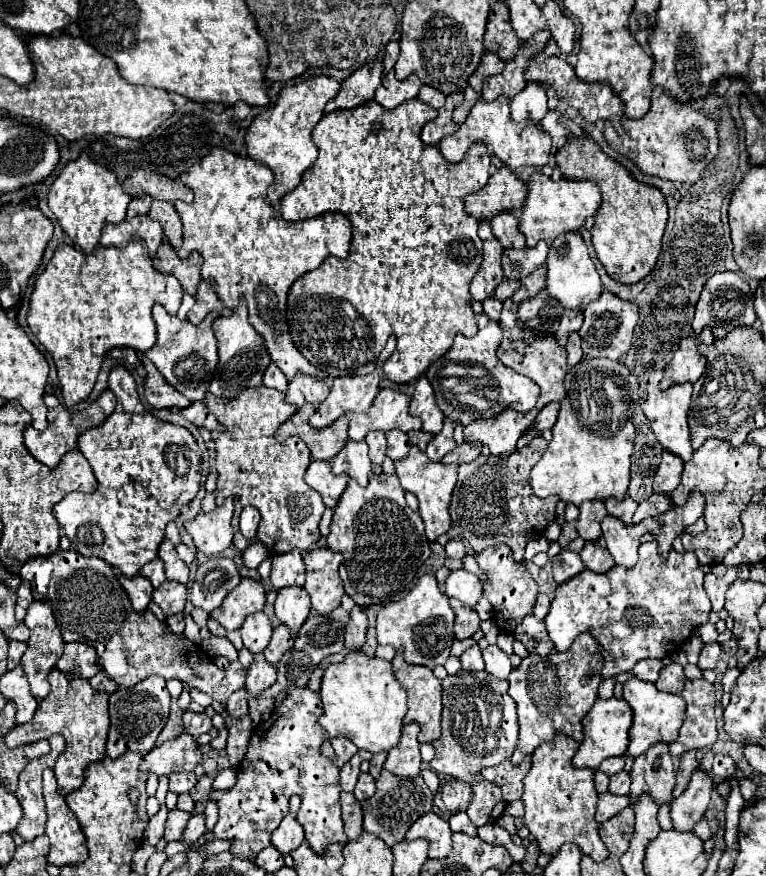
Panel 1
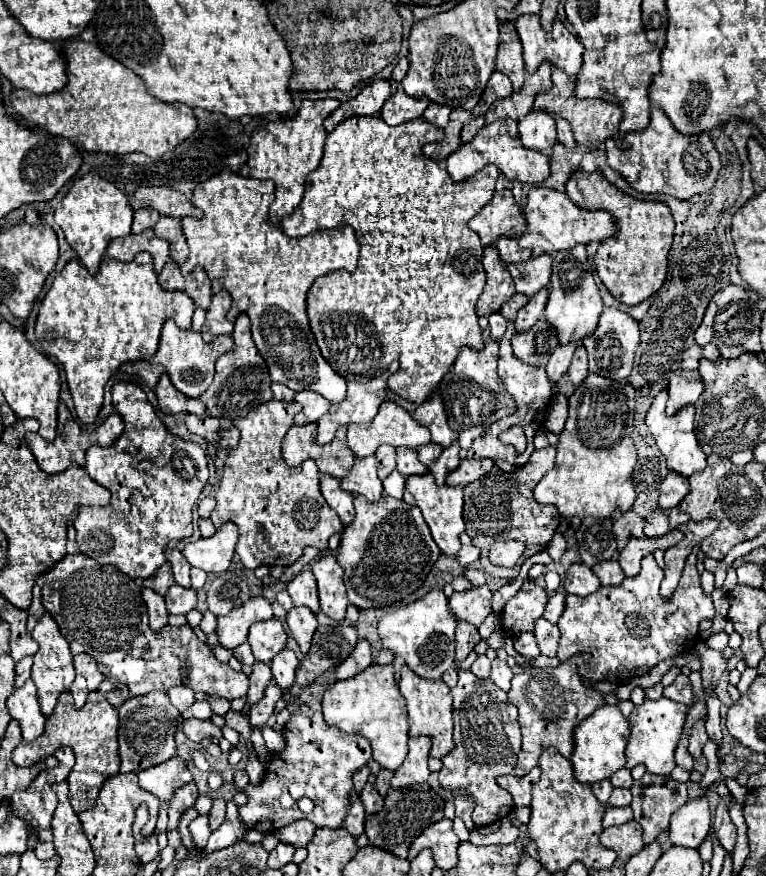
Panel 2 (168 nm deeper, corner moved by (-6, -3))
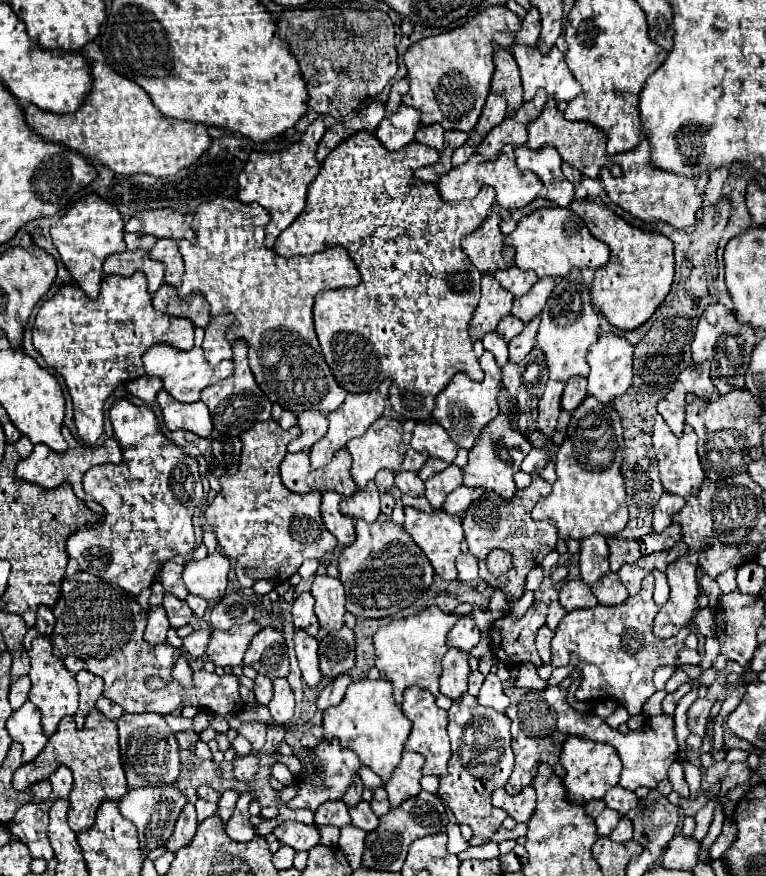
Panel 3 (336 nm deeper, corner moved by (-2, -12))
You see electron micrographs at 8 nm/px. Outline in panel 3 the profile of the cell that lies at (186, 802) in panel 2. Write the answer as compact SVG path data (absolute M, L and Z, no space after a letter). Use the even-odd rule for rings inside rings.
M187 802L185 808L183 808L183 812L181 812L181 816L179 816L177 822L175 822L175 830L173 830L171 838L165 842L167 850L177 852L177 850L183 848L185 844L189 844L191 836L193 836L195 830L197 830L197 824L199 824L199 822L197 822L197 818L195 818L195 804Z

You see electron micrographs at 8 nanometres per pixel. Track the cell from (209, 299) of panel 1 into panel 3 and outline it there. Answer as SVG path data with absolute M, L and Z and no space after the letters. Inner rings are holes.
M219 314L219 316L213 316L209 326L205 328L203 350L205 350L205 358L211 366L219 364L221 360L229 360L233 356L231 344L225 338L225 332L233 320L235 320L233 314Z

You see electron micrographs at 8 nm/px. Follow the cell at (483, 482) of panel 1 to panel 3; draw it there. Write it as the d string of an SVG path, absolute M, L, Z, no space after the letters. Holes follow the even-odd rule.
M533 474L531 484L525 490L517 490L513 498L505 500L499 494L493 494L491 490L485 492L479 500L475 500L465 516L463 516L463 530L465 530L465 540L469 544L469 554L473 554L479 560L479 578L485 580L489 586L499 588L507 602L513 604L521 598L525 590L525 578L531 568L539 566L541 560L555 550L557 542L557 528L553 528L547 522L537 522L531 518L531 510L535 502L551 492L551 482L541 478L541 474ZM493 548L503 548L513 554L513 570L509 570L505 576L491 576L485 568L485 558Z

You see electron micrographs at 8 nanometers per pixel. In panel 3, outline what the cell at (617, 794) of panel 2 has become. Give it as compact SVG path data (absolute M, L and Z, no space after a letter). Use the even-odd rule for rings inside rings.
M605 808L597 818L595 818L595 824L597 824L597 830L599 830L599 836L609 836L609 832L613 832L613 828L617 826L621 814L613 808Z

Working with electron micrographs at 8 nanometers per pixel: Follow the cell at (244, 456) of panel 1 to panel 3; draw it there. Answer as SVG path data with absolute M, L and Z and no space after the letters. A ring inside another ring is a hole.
M269 418L267 422L257 422L253 428L241 434L243 452L239 470L233 476L221 478L221 492L215 496L215 500L207 506L205 518L207 524L213 528L219 548L225 556L231 558L237 580L241 586L253 586L255 580L273 580L277 584L285 582L293 572L299 570L301 562L305 558L317 558L321 560L327 552L331 552L337 546L335 536L325 528L323 518L319 514L321 504L321 492L309 492L309 494L295 494L287 490L279 478L279 464L287 452L287 444L291 438L295 438L299 432L299 426L293 426L289 430L283 430L279 422Z

